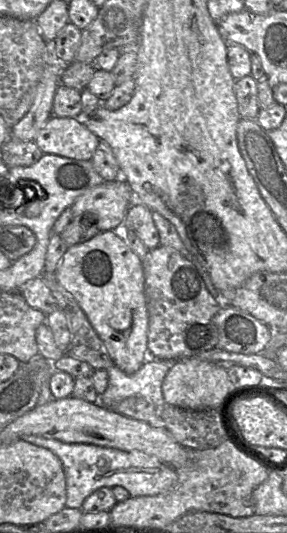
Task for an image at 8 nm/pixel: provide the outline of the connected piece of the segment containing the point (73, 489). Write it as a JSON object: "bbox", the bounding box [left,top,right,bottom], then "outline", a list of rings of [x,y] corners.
{"bbox":[21,435,177,509],"outline":[[[35,435],[23,436],[21,439],[50,450],[61,460],[66,479],[67,508],[81,509],[85,499],[102,487],[122,486],[131,497],[141,497],[163,493],[177,482],[174,469],[161,463],[155,456],[138,450],[123,451],[93,444],[67,444]]]}

